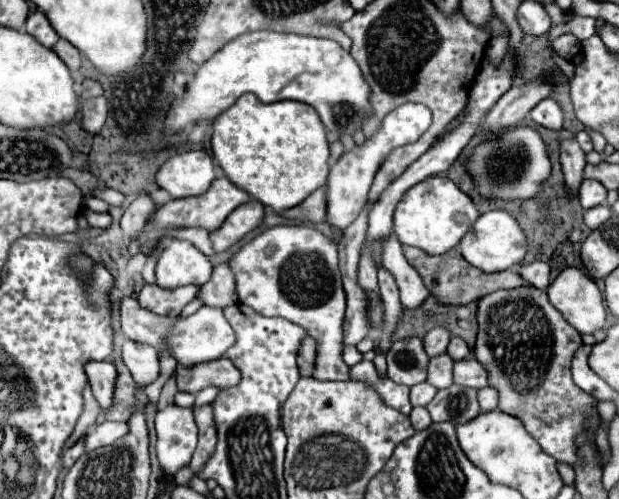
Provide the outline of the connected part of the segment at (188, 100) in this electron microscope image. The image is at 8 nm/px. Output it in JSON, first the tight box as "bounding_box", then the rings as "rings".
{"bounding_box":[165,30,371,134],"rings":[[[257,30],[237,36],[233,42],[227,42],[221,50],[217,50],[207,62],[203,62],[197,70],[193,80],[185,86],[185,90],[171,100],[165,120],[165,134],[175,134],[189,124],[197,122],[213,122],[221,112],[225,112],[241,94],[251,92],[261,102],[279,102],[279,100],[299,100],[313,106],[323,122],[323,126],[333,134],[355,134],[361,128],[363,120],[371,114],[369,106],[369,86],[363,80],[363,74],[353,62],[351,54],[345,52],[337,42],[313,36],[299,36],[299,34],[281,34],[269,30]]]}

